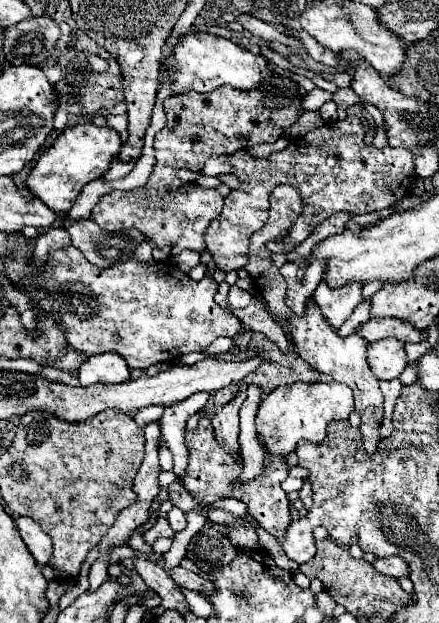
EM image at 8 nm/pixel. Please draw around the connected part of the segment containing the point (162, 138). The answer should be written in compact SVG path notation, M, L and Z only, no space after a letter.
M286 77L268 79L256 91L240 91L240 89L224 85L212 93L188 91L188 93L178 93L178 95L168 97L164 101L164 113L166 113L168 121L166 121L164 129L154 137L156 165L152 169L148 183L140 189L134 189L134 191L112 191L112 193L104 195L94 205L92 219L104 231L122 231L124 227L136 227L138 231L144 231L144 235L148 235L148 239L152 239L168 255L180 255L186 249L202 255L206 251L204 231L210 225L210 221L220 215L222 205L224 205L224 197L216 189L208 189L208 187L202 187L202 185L192 183L192 181L182 181L178 177L178 171L180 169L200 171L204 167L206 159L210 159L210 157L230 155L238 149L246 149L246 147L252 147L258 143L274 143L300 117L300 111L302 111L300 99L302 99L302 93Z

